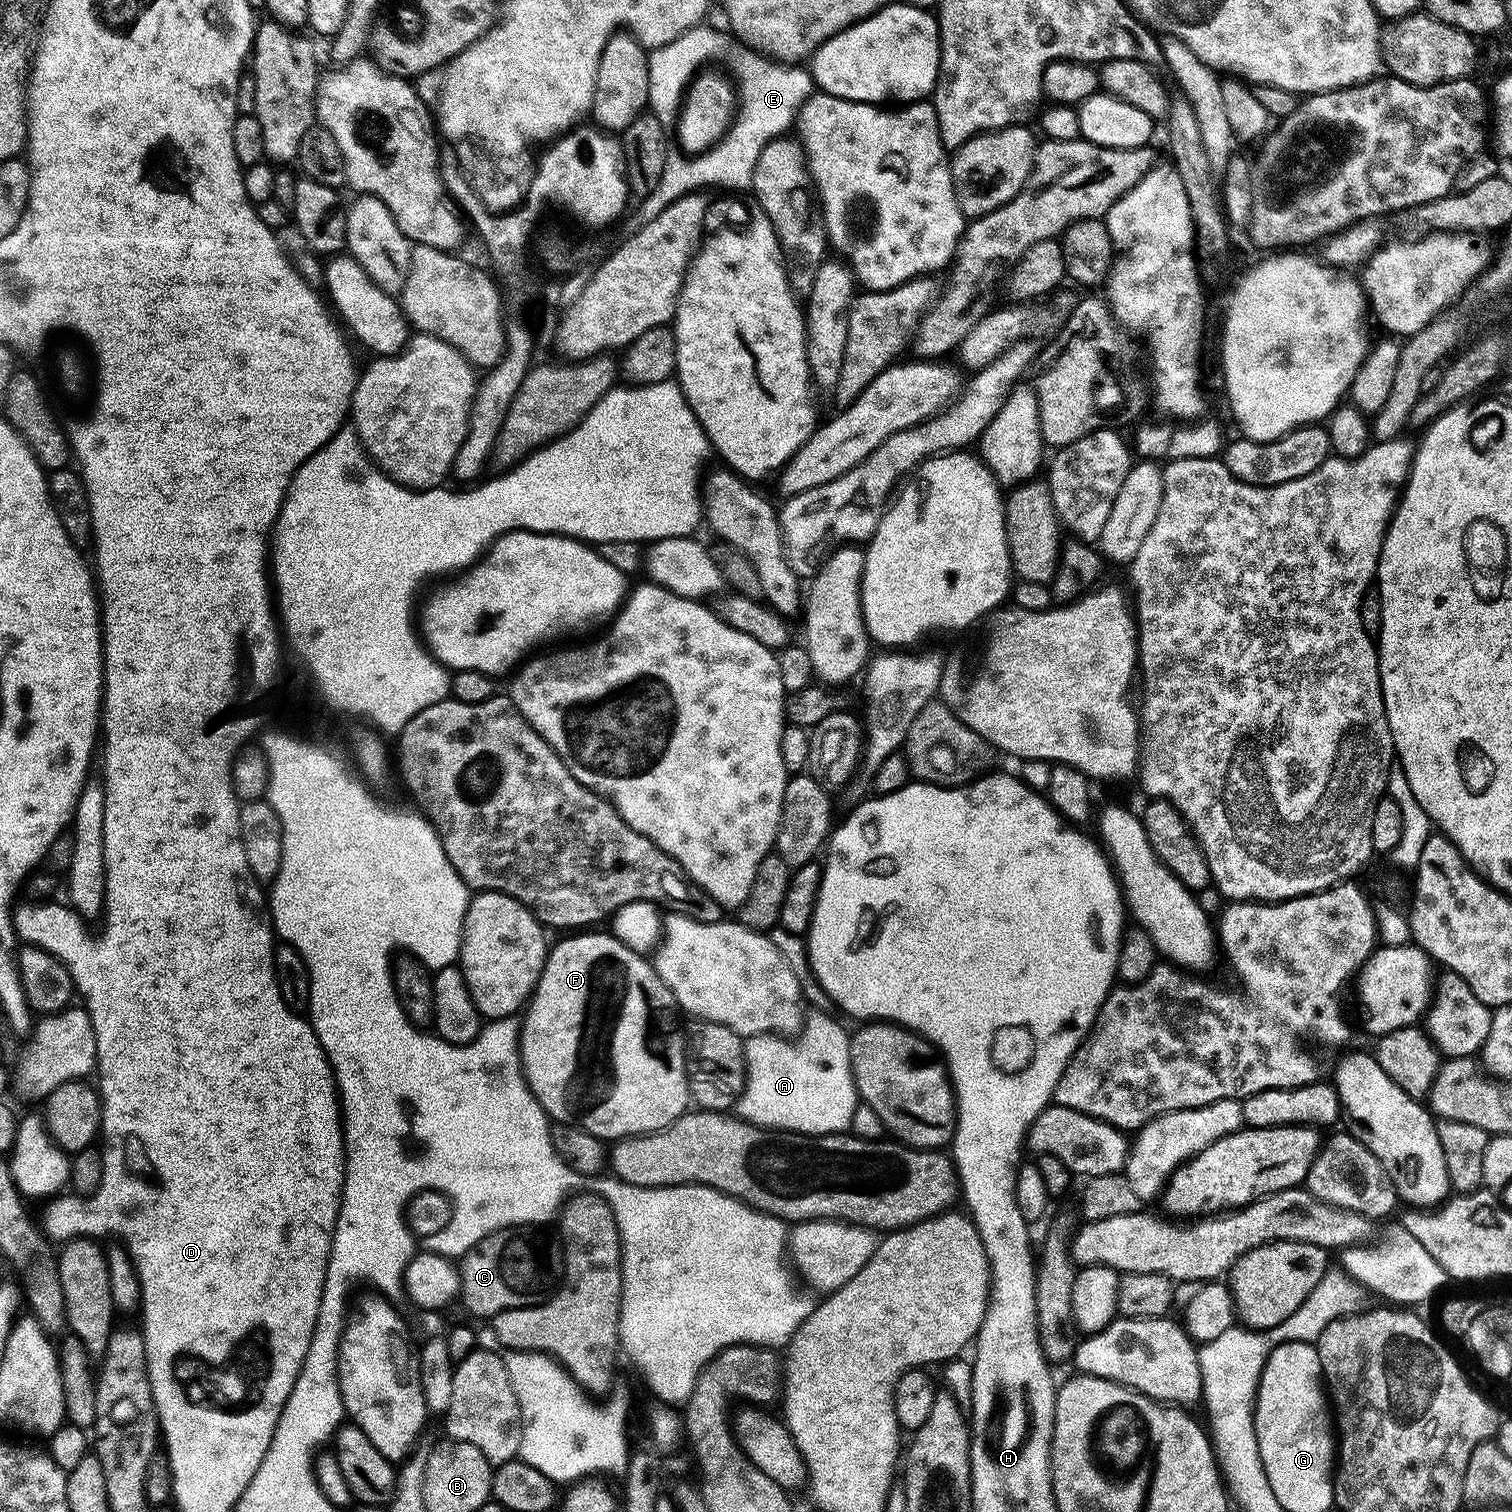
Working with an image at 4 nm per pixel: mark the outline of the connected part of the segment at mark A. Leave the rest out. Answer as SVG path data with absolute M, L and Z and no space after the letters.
M812 1016L807 1017L803 1032L800 1033L795 1042L789 1042L775 1034L771 1036L749 1036L744 1045L746 1062L748 1063L748 1081L744 1087L744 1095L740 1097L738 1105L739 1119L745 1120L748 1124L753 1124L765 1130L775 1130L785 1134L795 1134L797 1136L839 1136L847 1133L852 1126L852 1119L858 1107L858 1093L856 1091L856 1079L852 1073L852 1036L838 1021L832 1016Z

